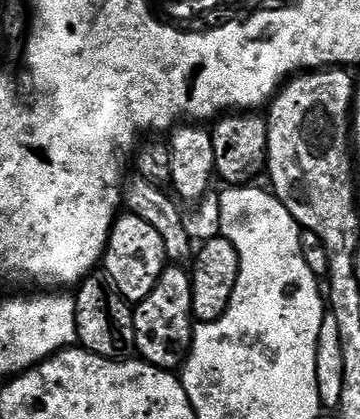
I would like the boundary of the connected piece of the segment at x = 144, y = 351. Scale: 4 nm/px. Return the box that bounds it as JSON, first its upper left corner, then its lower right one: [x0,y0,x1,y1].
[133,263,195,370]

